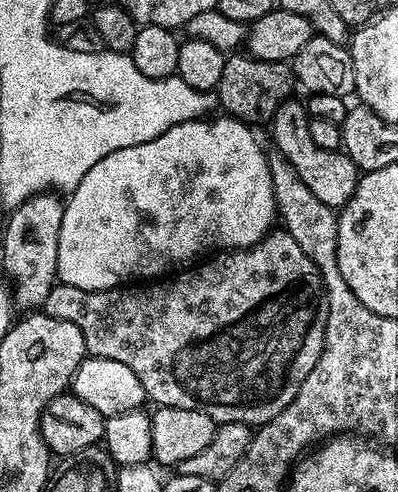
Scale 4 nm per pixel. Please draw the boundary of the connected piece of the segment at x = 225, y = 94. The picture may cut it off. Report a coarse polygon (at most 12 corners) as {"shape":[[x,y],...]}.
{"shape":[[225,58],[215,90],[228,116],[257,127],[295,89],[293,66]]}

